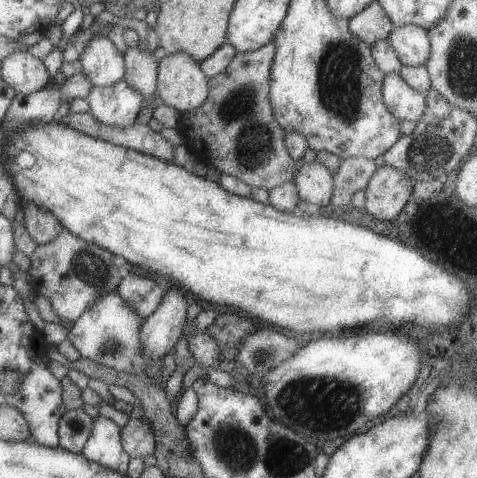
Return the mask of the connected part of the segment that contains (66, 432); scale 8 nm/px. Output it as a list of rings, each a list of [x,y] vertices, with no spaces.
[[[83,408],[68,411],[61,422],[61,445],[73,453],[82,453],[91,435],[92,423],[93,412],[86,412]]]

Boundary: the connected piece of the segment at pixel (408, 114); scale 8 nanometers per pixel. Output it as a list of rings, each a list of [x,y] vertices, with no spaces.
[[[386,73],[382,87],[383,101],[388,110],[401,121],[417,123],[428,111],[426,96],[413,89],[399,73]]]

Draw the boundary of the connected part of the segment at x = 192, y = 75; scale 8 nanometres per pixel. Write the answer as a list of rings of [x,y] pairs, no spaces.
[[[187,52],[167,54],[159,62],[157,94],[169,107],[185,114],[208,98],[209,78]]]

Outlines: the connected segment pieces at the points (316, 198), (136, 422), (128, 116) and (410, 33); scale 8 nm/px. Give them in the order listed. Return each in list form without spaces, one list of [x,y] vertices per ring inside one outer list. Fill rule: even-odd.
[[[320,161],[305,163],[294,178],[300,200],[318,204],[322,212],[330,209],[336,181],[332,172]]]
[[[132,416],[122,429],[123,447],[132,457],[141,459],[148,454],[155,454],[155,434],[146,420]]]
[[[123,78],[110,86],[94,87],[83,107],[100,122],[126,128],[136,122],[144,96]]]
[[[416,25],[394,27],[386,39],[403,65],[424,65],[431,51],[428,31]]]

